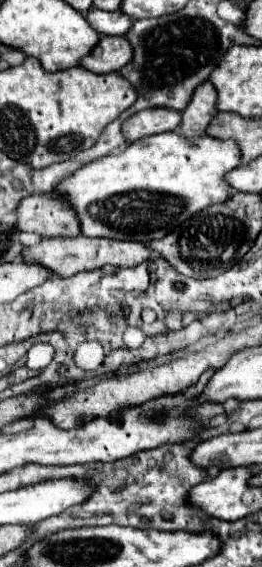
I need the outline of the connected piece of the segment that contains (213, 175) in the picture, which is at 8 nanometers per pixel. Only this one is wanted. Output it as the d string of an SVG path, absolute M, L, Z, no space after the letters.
M168 131L130 143L126 151L120 155L106 155L84 165L74 175L64 179L56 187L56 193L66 197L74 205L82 233L86 237L108 237L108 239L126 237L132 241L146 243L164 237L168 231L172 231L186 219L194 217L198 211L230 199L232 187L226 183L226 173L238 167L240 161L242 151L238 143L234 143L232 139L214 139L210 135L186 139L176 131Z

